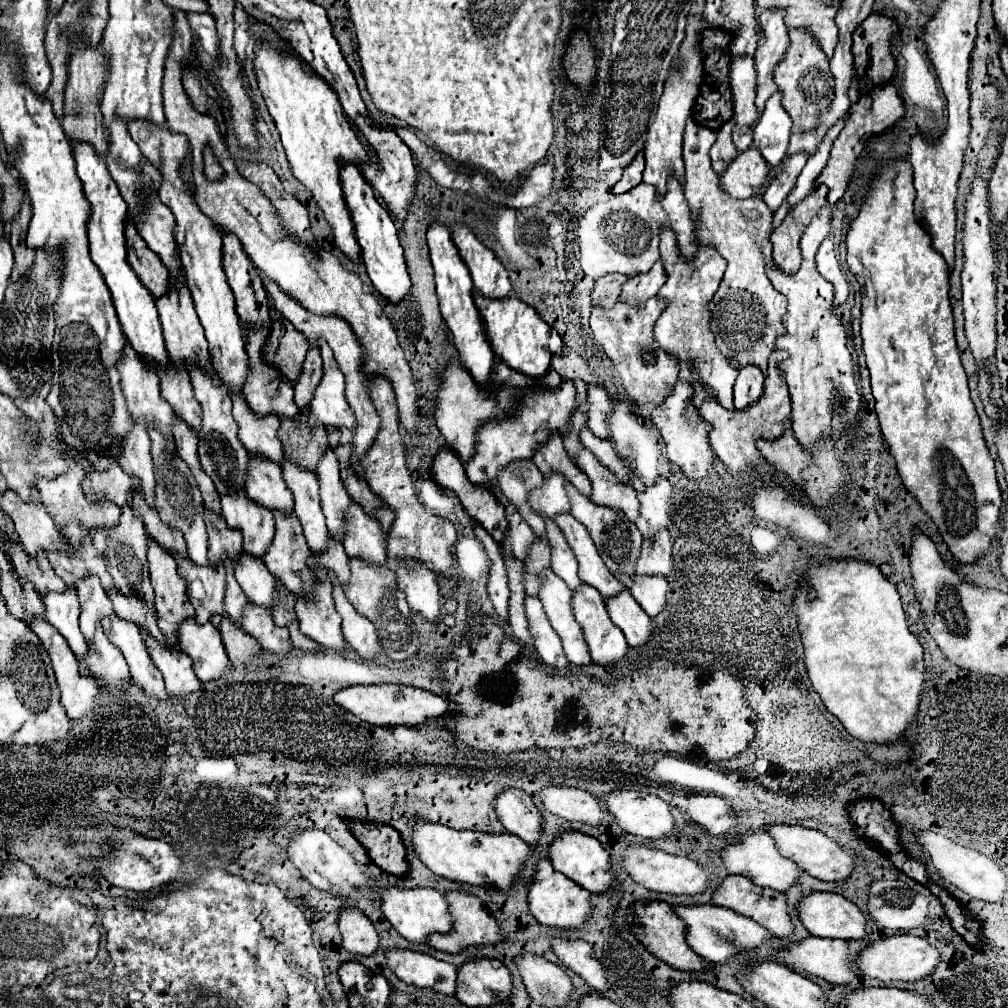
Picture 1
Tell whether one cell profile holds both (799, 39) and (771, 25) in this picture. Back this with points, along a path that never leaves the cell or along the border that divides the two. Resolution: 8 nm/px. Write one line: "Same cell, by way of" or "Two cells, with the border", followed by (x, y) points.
Two cells, with the border (779, 92), (773, 80), (773, 70), (777, 62), (784, 58), (785, 50), (789, 45), (789, 30)

